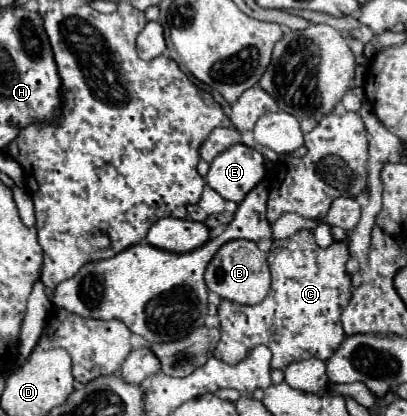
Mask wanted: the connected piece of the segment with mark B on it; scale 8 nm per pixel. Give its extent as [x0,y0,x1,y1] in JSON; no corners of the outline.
[206,239,270,305]

